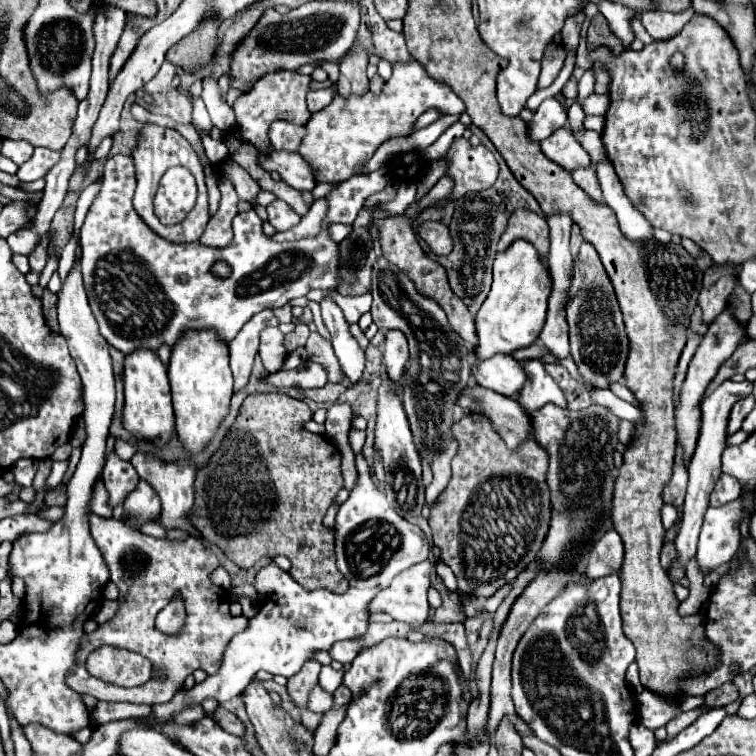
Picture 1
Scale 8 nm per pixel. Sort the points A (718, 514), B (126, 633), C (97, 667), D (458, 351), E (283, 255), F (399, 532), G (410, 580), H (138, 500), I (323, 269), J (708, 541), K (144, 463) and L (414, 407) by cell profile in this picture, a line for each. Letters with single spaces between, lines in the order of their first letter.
A J
B
C
D L
E I
F
G
H
K

